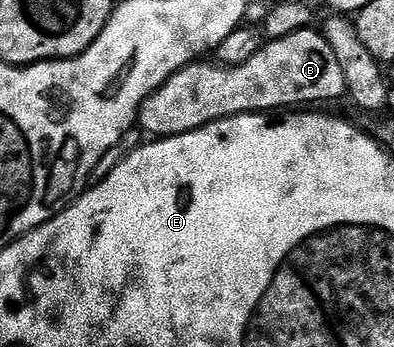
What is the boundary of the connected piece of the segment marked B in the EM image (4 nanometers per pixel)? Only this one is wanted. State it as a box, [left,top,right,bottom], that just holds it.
[137,29,347,137]

